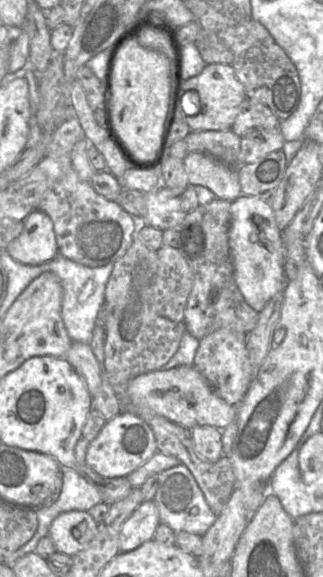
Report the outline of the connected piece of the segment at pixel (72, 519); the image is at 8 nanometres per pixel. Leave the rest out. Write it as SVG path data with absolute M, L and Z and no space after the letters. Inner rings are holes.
M73 510L59 514L52 522L48 536L58 552L75 556L95 538L98 523L88 511Z

